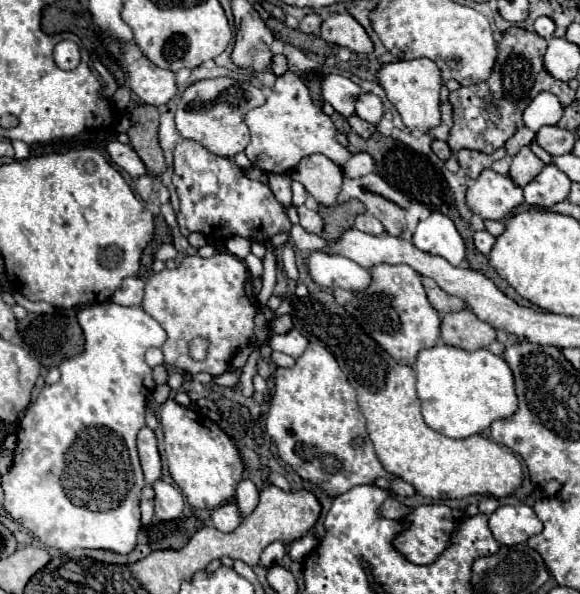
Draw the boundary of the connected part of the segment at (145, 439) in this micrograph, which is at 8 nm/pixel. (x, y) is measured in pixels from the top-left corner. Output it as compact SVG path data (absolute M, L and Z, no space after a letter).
M145 426L139 430L137 450L139 450L145 480L149 484L153 484L155 480L161 478L161 458L159 458L159 450L157 450L157 438L155 438L151 428Z

